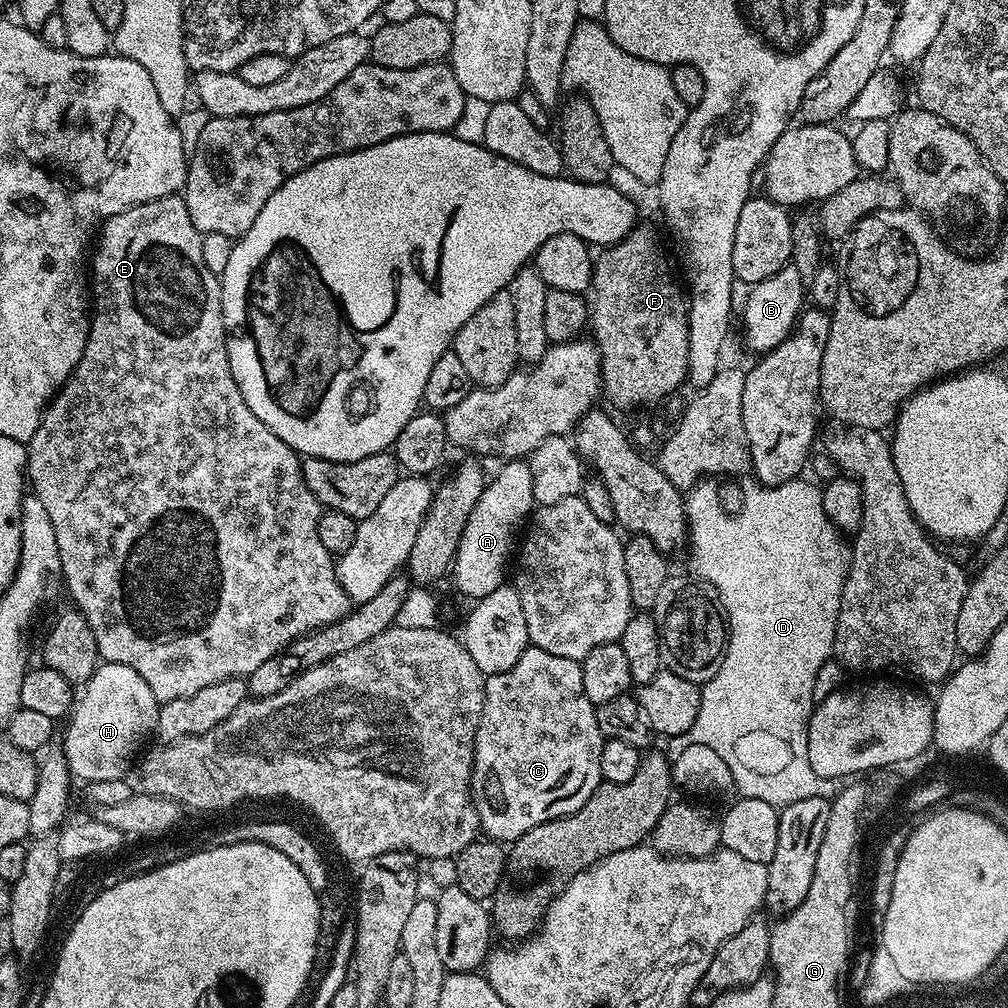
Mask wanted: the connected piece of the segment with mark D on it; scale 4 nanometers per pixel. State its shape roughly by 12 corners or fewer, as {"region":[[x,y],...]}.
{"region":[[804,479],[687,493],[728,647],[689,744],[741,797],[831,798],[810,766],[850,544]]}

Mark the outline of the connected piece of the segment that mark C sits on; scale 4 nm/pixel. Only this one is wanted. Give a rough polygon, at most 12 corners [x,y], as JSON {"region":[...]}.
{"region":[[579,660],[484,682],[472,804],[515,842],[602,783]]}

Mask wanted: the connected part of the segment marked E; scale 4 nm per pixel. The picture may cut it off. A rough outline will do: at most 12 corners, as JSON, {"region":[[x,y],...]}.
{"region":[[183,195],[104,221],[27,441],[158,701],[353,611]]}

